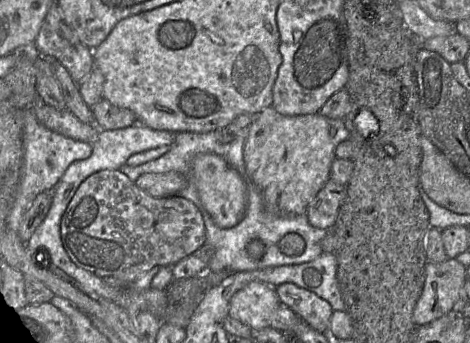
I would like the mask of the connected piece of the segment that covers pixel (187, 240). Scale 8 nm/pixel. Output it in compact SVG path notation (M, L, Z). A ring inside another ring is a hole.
M119 170L98 171L90 175L80 184L62 216L60 224L60 234L64 249L66 250L71 261L77 267L86 270L87 272L92 273L93 275L100 278L114 277L120 280L126 286L130 286L132 283L134 283L155 266L164 267L175 265L179 261L192 255L198 249L200 249L204 245L206 240L202 215L191 201L181 197L180 195L164 198L154 198L139 189L131 179L129 179L124 173Z

